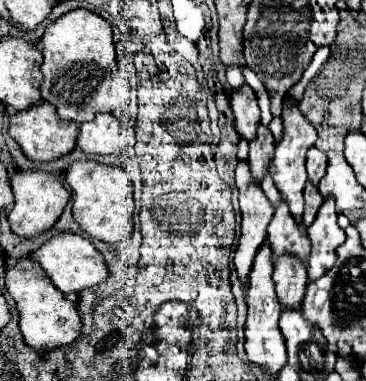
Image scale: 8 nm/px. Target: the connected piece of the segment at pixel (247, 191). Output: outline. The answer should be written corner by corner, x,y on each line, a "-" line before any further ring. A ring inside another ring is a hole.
241,161
241,163
237,165
237,169
235,169
235,183
237,183
237,189
239,189
239,205
241,205
243,223
241,223
241,239
239,239
239,247
237,247
237,251
235,251
233,263
235,263
235,267
237,267
239,279
247,285
253,257
255,257
257,249
261,247
261,243
263,243
263,239
265,239
265,235
267,235
267,223
271,221
271,215
273,215
275,209
273,209
271,201
267,199
265,191
261,189
261,185
253,179
247,161

